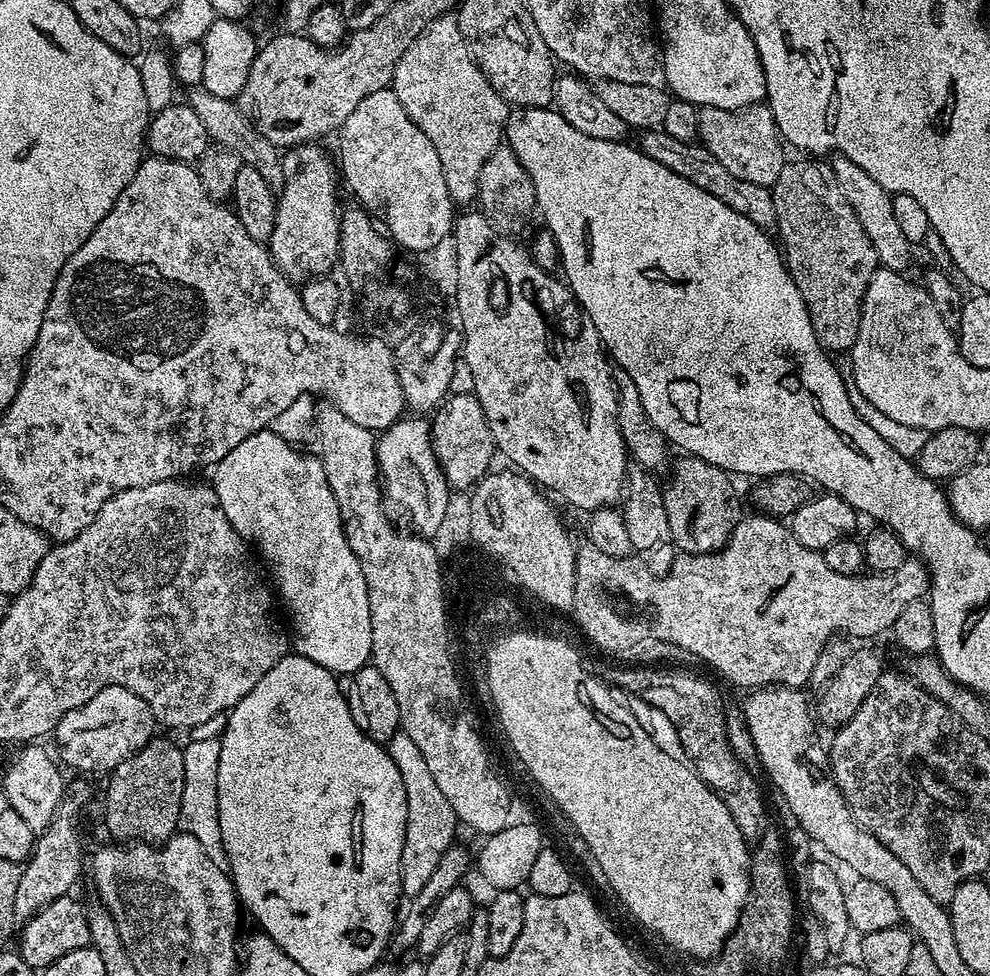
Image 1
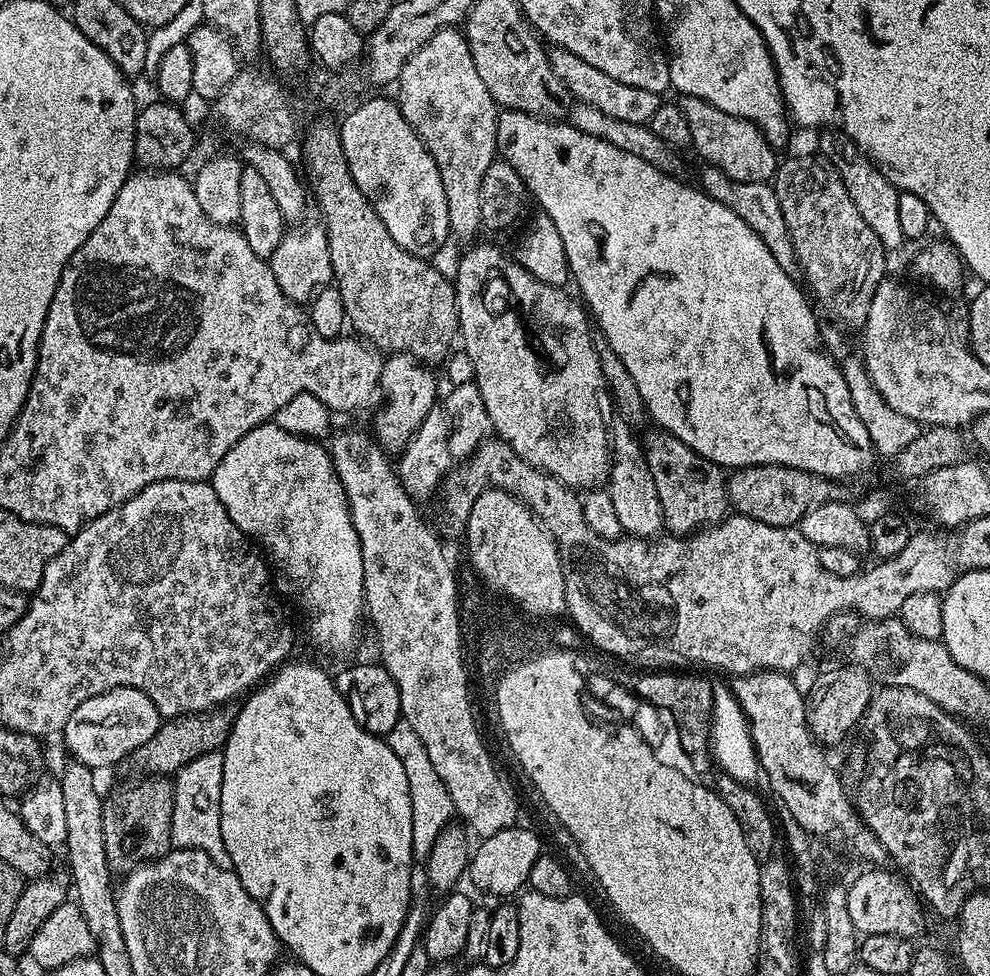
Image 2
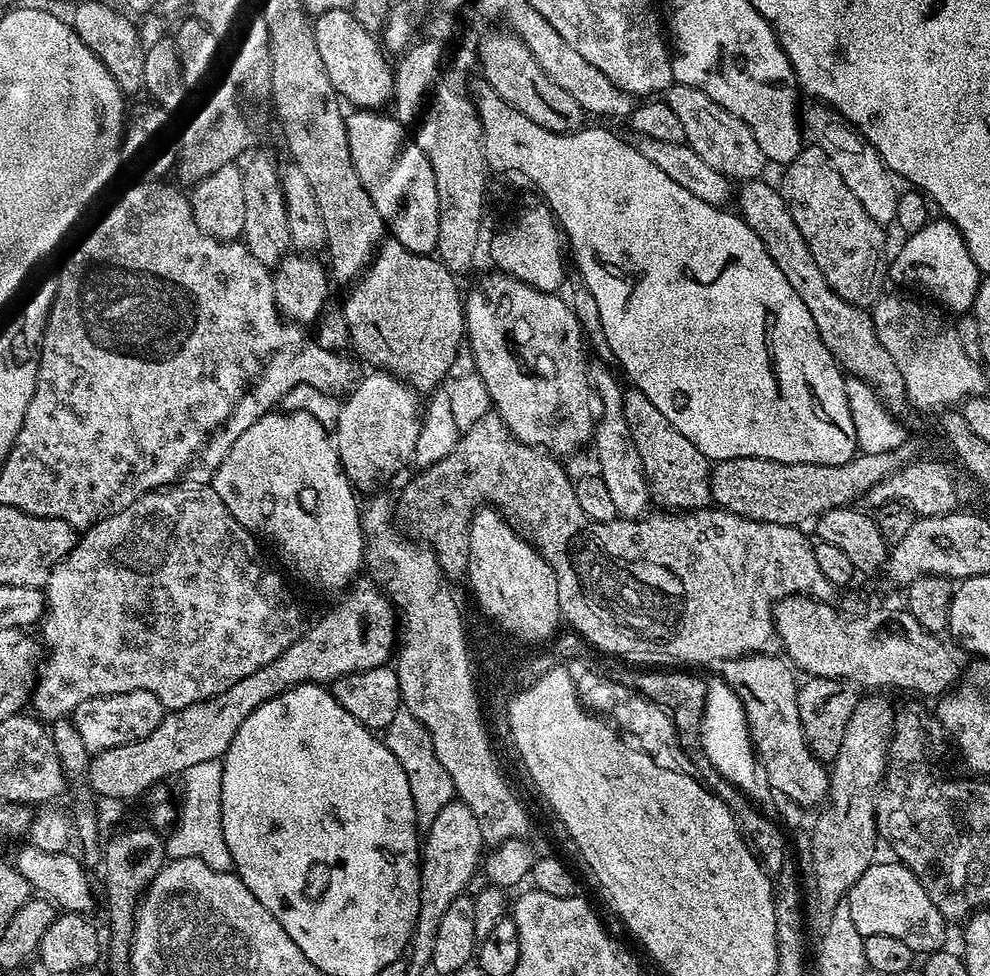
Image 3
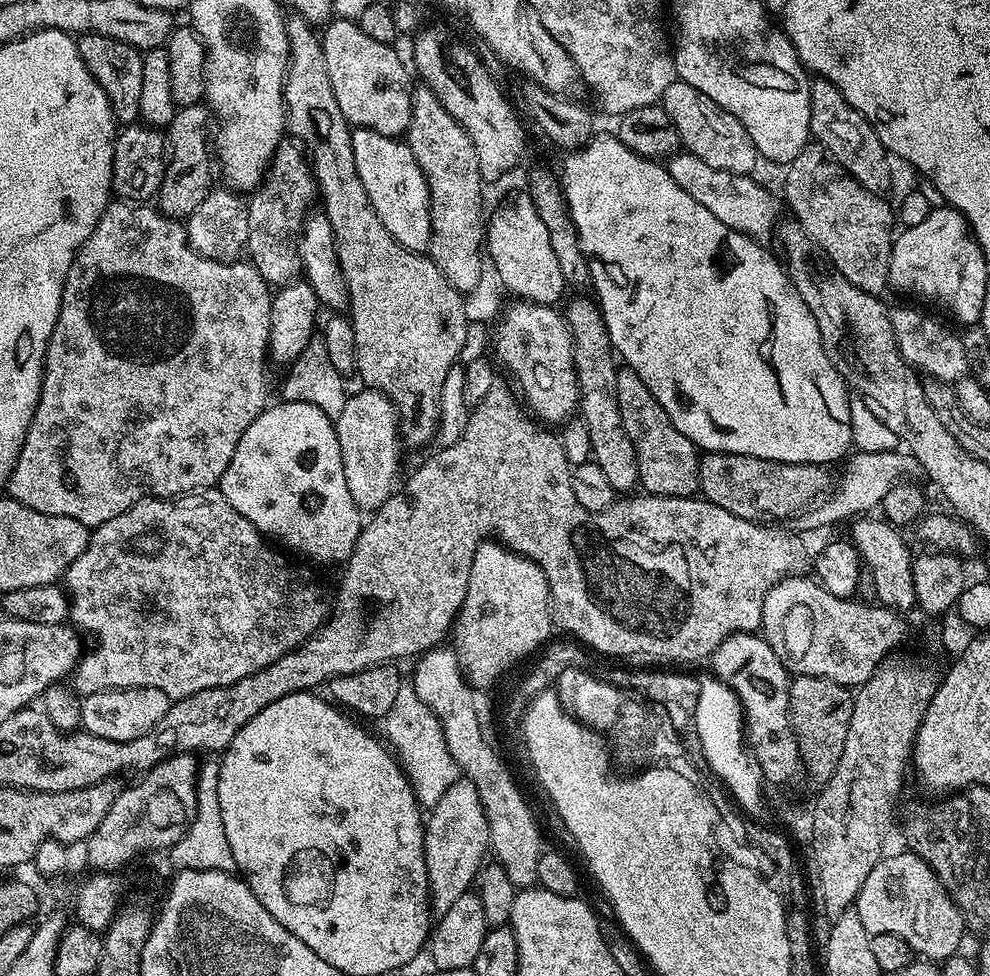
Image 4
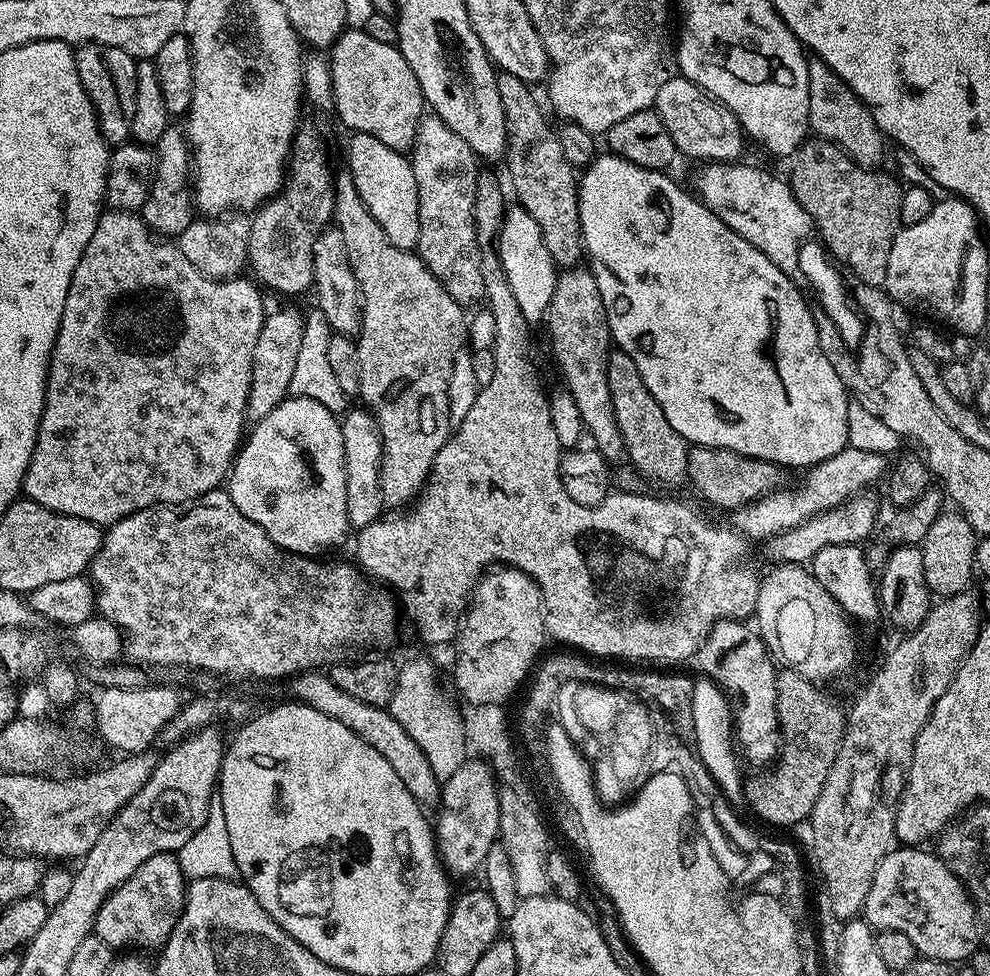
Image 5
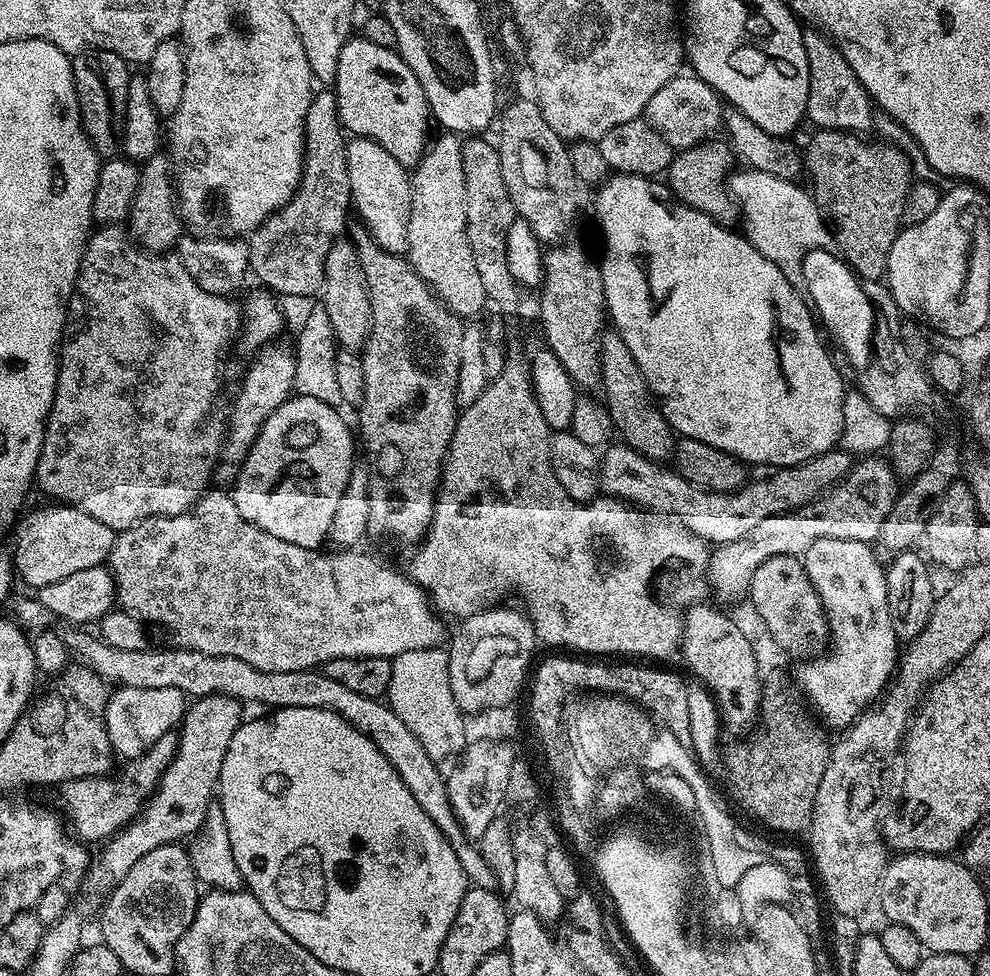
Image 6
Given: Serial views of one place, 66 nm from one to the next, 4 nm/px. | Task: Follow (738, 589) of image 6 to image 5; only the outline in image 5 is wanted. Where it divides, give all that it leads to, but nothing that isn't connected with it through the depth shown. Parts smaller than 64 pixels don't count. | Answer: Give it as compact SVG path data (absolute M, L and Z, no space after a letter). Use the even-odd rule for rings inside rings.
M862 494L853 497L846 503L816 515L798 527L786 532L777 532L775 536L769 536L766 541L769 558L777 565L798 564L802 566L809 563L818 550L824 549L828 545L859 545L863 543L862 540L871 534L878 514L875 500L867 496Z

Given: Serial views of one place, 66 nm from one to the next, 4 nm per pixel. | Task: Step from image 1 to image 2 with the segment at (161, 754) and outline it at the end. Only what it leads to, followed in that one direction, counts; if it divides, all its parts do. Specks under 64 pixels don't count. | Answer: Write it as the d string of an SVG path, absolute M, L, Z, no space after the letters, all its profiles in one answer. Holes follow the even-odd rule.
M141 775L140 780L128 780L120 784L112 793L103 797L102 810L102 838L106 846L106 862L116 874L127 874L135 870L139 864L146 864L149 860L160 860L166 853L171 852L172 843L172 815L174 814L173 781L168 776Z

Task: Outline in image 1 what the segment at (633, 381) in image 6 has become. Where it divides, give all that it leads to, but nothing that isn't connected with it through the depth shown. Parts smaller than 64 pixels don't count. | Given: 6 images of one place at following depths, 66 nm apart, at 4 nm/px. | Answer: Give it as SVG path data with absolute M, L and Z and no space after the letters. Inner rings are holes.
M687 454L671 465L672 473L663 485L666 502L666 518L670 522L670 534L675 547L689 556L719 552L728 542L728 535L742 518L740 500L736 497L733 477L718 466L697 456Z

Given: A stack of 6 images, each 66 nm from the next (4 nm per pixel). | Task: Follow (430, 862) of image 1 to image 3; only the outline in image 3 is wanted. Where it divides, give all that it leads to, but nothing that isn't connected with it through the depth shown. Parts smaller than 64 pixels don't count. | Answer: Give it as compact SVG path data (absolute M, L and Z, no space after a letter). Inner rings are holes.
M401 710L394 714L394 722L390 722L388 728L383 729L382 739L384 744L402 762L402 770L406 774L406 782L410 782L410 798L414 798L414 810L417 821L421 825L428 825L434 822L434 818L442 806L449 804L456 796L456 787L446 774L446 766L438 760L438 754L434 754L434 746L430 742L430 734L422 722L407 710Z

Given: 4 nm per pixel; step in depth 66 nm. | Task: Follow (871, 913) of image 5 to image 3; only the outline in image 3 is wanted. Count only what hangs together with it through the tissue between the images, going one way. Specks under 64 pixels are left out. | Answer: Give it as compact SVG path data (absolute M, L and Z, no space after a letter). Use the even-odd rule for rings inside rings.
M873 862L854 882L849 890L846 902L850 906L850 922L858 929L858 934L890 934L893 938L902 938L913 953L931 954L941 947L944 940L946 921L922 886L922 882L905 864L891 862L880 864Z

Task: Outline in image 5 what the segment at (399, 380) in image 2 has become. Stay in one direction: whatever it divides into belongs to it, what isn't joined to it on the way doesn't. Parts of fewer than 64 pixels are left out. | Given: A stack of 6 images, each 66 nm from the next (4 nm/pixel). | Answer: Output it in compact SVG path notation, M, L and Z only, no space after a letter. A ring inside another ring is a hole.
M363 407L355 408L343 413L340 429L348 475L348 522L353 529L359 530L380 519L385 507L384 500L380 497L380 457L384 454L384 445L380 432L376 429L376 417Z

